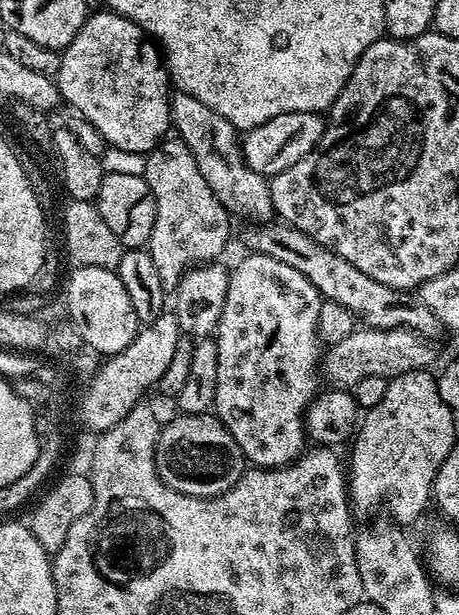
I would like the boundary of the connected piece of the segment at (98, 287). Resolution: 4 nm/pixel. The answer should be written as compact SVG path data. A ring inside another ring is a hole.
M78 266L73 270L66 284L65 315L80 330L87 349L103 352L106 358L115 356L133 342L140 327L132 298L128 298L128 290L124 290L124 282L120 282L115 270L104 270L100 266Z

